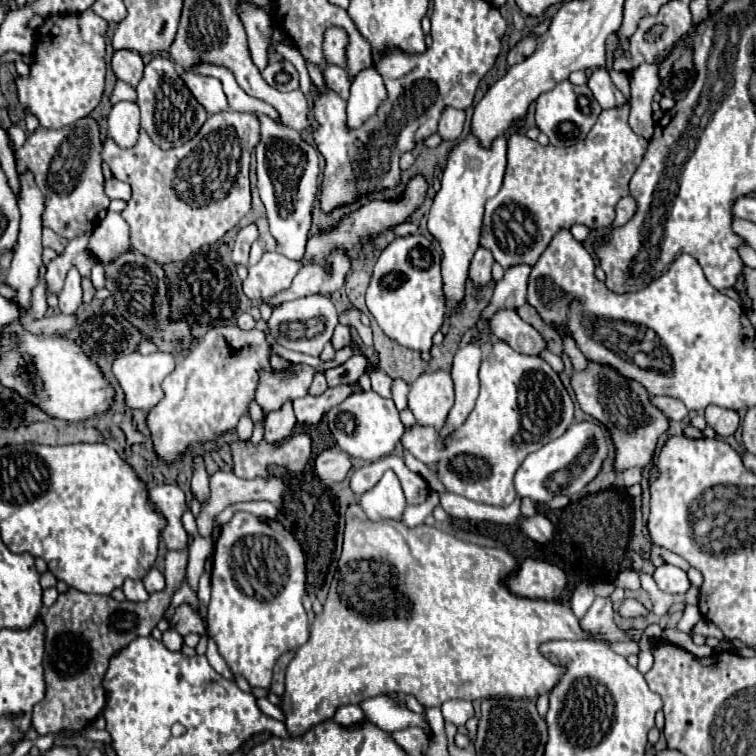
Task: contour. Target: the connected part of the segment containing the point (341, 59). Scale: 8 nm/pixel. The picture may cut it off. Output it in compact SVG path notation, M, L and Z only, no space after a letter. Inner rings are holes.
M331 26L325 32L325 40L323 40L323 56L329 64L347 68L347 56L345 56L345 48L347 48L349 36L343 28L335 28Z

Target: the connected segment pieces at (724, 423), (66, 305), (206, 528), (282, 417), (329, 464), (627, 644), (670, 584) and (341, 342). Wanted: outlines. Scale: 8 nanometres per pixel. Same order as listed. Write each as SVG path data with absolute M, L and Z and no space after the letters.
M707 406L705 420L707 420L707 426L711 426L723 438L735 434L735 430L739 426L737 412L727 410L727 408L719 408L719 406Z
M71 268L67 272L63 290L59 292L59 308L61 308L61 312L63 314L73 314L81 306L81 298L83 298L81 274L77 272L77 268Z
M217 470L213 476L209 476L209 490L211 490L209 500L201 506L201 512L197 516L199 536L211 534L213 518L223 508L235 502L267 500L273 502L277 508L281 508L281 500L285 496L285 484L281 478L243 480L237 478L233 472L223 472L223 470Z
M287 400L287 404L283 404L283 408L267 414L267 418L265 418L265 440L269 444L279 444L279 440L291 436L295 422L297 420L295 420L291 400Z
M329 448L321 452L315 460L315 474L321 482L333 484L333 482L343 482L353 466L353 460L347 452L335 448Z
M619 640L619 642L605 642L609 648L623 656L630 656L639 652L638 644L633 641Z
M665 564L665 566L655 568L653 578L655 578L657 586L663 592L669 592L669 594L685 594L691 588L689 578L687 578L687 572L683 572L677 566L671 566L671 564Z
M337 326L335 334L333 334L333 346L335 346L335 350L343 348L349 342L351 342L351 328L349 326Z

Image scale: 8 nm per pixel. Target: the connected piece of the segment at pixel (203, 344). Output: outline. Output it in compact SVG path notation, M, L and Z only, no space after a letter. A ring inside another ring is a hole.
M237 326L211 328L191 354L177 362L175 372L163 380L165 398L149 412L147 424L157 456L165 462L175 462L193 444L233 430L239 418L247 414L249 402L255 396L257 372L261 368L271 370L269 358L271 354L261 330L243 332Z

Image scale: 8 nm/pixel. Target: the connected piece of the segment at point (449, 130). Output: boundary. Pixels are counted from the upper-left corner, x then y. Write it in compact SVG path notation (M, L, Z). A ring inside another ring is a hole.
M445 108L439 120L439 136L443 140L457 140L465 124L465 112L457 108Z

